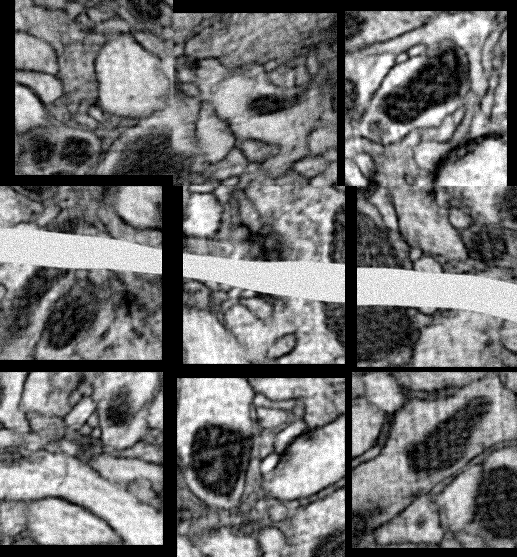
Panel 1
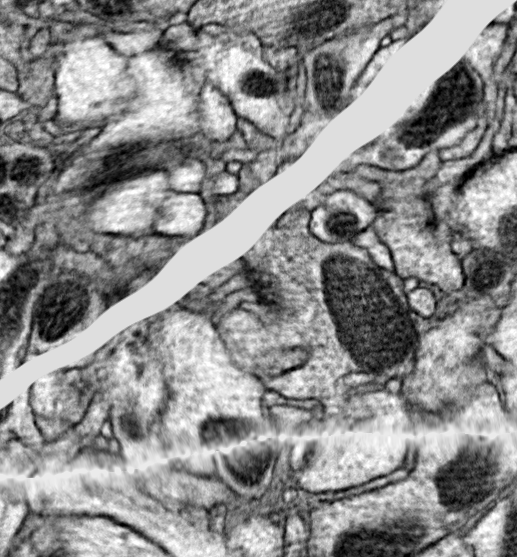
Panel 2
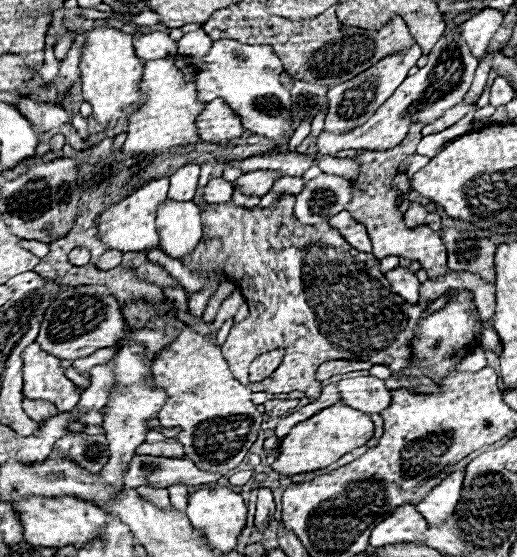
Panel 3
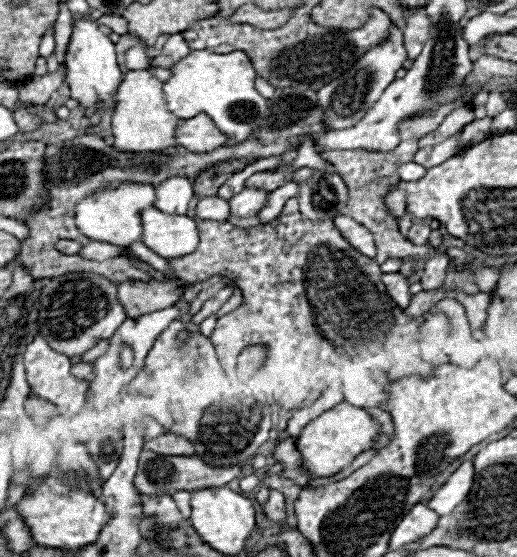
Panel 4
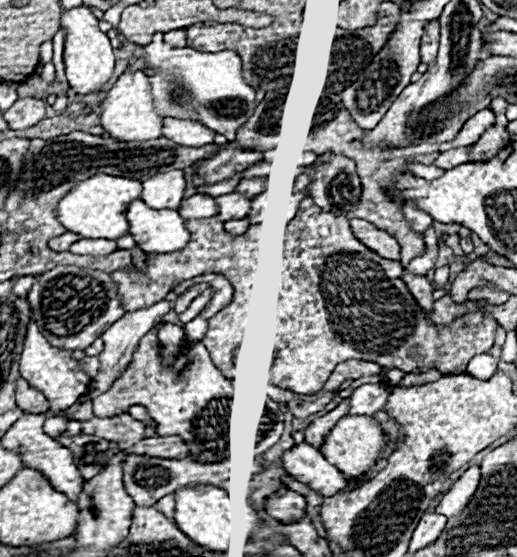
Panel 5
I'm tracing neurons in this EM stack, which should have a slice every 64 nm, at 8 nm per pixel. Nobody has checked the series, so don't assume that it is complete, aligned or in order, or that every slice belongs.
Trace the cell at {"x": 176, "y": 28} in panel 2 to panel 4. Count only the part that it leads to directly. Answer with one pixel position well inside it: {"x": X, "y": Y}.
{"x": 176, "y": 48}

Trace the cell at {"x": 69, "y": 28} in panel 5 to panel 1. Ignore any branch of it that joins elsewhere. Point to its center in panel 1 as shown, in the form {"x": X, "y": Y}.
{"x": 132, "y": 87}

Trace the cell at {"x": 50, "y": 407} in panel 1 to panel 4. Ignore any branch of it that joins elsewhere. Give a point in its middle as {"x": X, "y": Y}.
{"x": 49, "y": 374}

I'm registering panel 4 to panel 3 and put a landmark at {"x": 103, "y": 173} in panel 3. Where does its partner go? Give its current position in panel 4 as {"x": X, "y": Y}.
{"x": 87, "y": 168}

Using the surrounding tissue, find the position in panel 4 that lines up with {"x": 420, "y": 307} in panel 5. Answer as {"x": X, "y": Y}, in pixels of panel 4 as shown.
{"x": 393, "y": 306}

